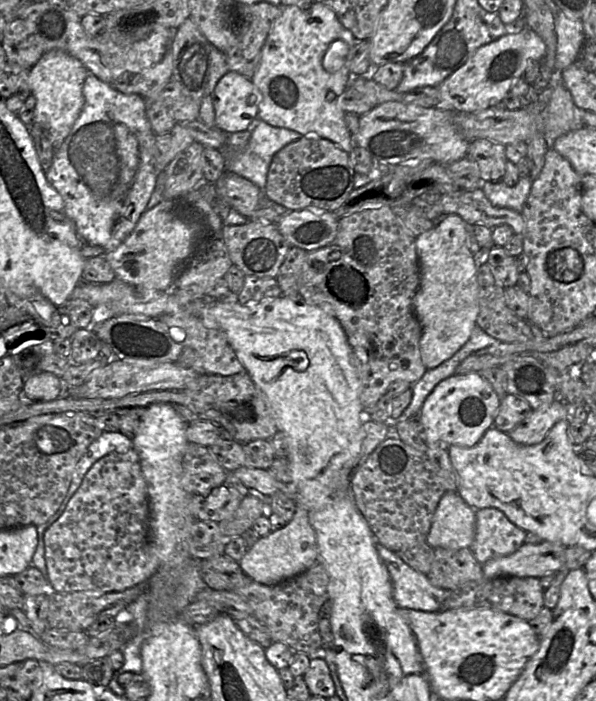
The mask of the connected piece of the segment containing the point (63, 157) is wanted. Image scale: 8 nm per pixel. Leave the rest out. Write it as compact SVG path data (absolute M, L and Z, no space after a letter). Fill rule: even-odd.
M94 74L86 77L82 91L82 111L69 135L55 149L46 177L63 198L66 214L75 223L78 236L88 244L102 247L105 254L124 242L147 209L159 173L156 171L158 148L146 115L148 101L144 97L121 93Z

